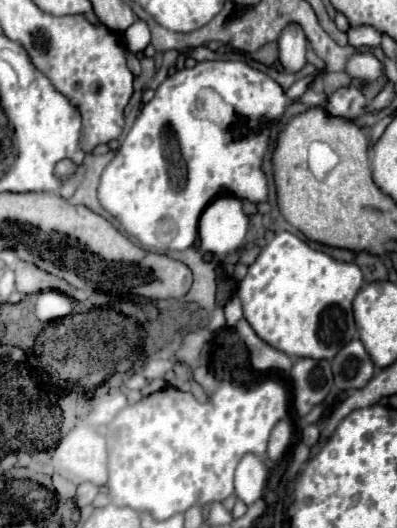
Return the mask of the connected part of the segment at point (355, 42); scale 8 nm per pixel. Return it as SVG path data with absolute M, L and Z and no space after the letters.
M359 26L359 28L349 28L347 32L349 44L357 50L363 48L379 48L381 46L381 34L371 28L371 26Z

